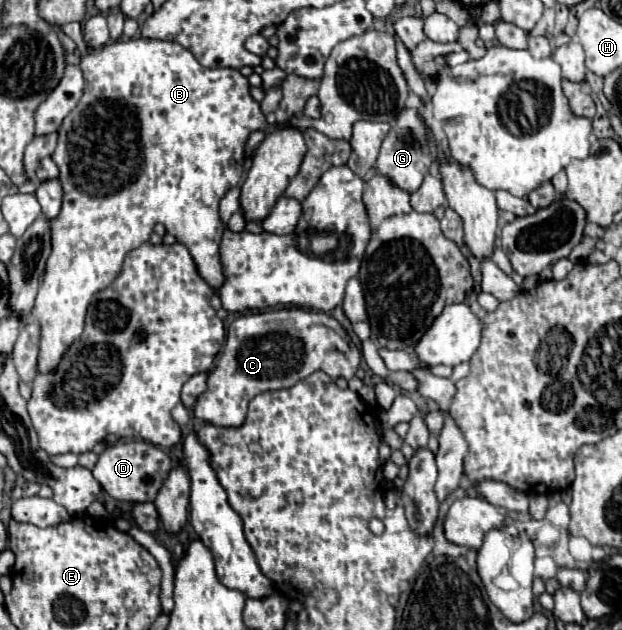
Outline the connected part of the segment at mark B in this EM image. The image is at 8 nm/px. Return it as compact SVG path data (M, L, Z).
M134 37L128 41L116 41L116 43L108 43L102 49L96 49L88 55L82 57L80 69L84 73L84 81L86 81L86 89L84 95L80 99L80 103L76 105L76 109L62 121L60 125L60 139L56 145L56 151L52 153L54 163L60 169L60 183L64 187L64 203L62 203L62 211L58 217L50 221L50 231L52 231L52 253L48 257L46 263L46 275L44 275L44 283L40 285L32 315L38 319L40 323L40 355L38 355L38 373L48 373L54 371L56 365L62 359L62 353L82 335L84 329L84 317L86 317L86 309L90 299L94 297L94 293L102 291L104 287L108 287L114 277L122 271L122 261L124 255L136 247L140 247L142 243L148 241L152 229L156 223L162 223L166 227L166 231L170 235L176 237L178 243L186 245L198 275L212 287L212 289L220 289L222 283L226 281L224 273L222 273L222 263L220 263L220 241L222 241L222 233L226 229L226 225L220 221L218 215L218 203L220 199L226 195L226 191L230 191L232 187L236 187L244 175L244 147L246 141L250 137L250 133L254 131L268 131L268 121L264 117L264 113L260 111L260 103L254 101L250 97L248 91L248 79L240 75L240 71L236 69L222 69L222 67L214 67L214 69L206 69L202 67L196 57L184 49L182 45L174 43L174 41L160 41L160 39L144 39L144 37Z

